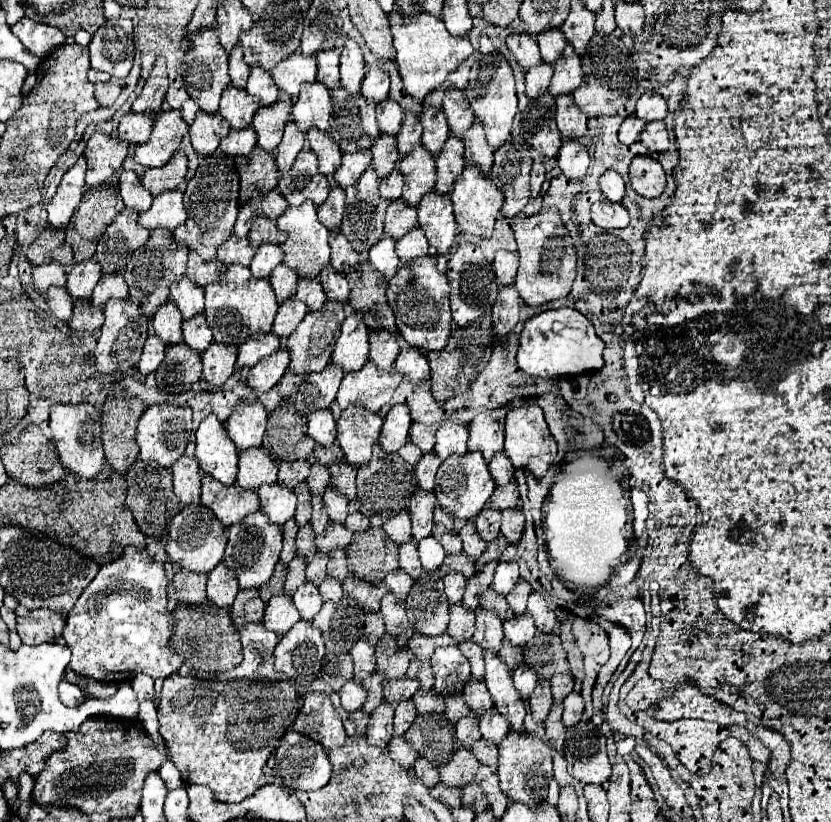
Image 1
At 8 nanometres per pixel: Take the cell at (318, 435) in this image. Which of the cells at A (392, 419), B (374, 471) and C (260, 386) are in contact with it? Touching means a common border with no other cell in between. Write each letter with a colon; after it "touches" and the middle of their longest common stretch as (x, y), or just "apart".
A: apart
B: apart
C: apart

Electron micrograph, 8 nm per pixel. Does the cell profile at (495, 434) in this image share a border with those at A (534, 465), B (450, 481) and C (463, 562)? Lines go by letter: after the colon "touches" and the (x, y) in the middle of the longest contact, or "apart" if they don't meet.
A: touches (504, 435)
B: touches (482, 454)
C: apart

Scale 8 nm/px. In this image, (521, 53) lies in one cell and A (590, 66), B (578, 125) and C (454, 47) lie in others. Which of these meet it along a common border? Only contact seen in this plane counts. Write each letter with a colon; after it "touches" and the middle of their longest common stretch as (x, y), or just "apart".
A: apart
B: apart
C: apart

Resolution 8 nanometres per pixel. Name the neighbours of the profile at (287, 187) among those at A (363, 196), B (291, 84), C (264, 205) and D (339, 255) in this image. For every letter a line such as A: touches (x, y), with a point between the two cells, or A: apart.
A: apart
B: apart
C: touches (282, 195)
D: apart

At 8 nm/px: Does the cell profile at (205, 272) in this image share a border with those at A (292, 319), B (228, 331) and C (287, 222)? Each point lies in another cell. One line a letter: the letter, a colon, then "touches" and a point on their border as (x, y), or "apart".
A: apart
B: touches (217, 279)
C: apart

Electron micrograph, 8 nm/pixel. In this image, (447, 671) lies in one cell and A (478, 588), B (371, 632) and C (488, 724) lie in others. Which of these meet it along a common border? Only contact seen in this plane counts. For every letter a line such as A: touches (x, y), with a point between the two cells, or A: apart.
A: apart
B: apart
C: apart

